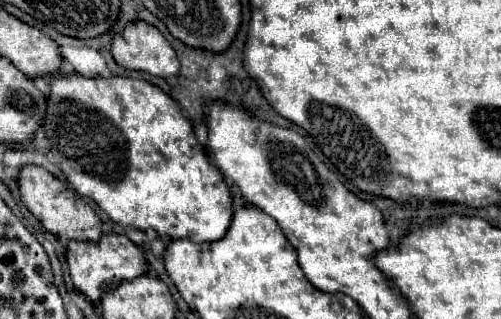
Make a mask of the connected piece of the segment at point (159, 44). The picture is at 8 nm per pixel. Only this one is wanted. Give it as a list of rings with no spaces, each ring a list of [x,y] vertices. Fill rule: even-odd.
[[[130,21],[122,29],[122,33],[112,37],[110,51],[112,51],[112,57],[118,65],[122,65],[126,69],[146,71],[146,73],[158,75],[158,77],[170,77],[170,75],[178,73],[178,67],[180,67],[170,43],[164,39],[164,35],[154,25],[150,25],[146,21]]]

